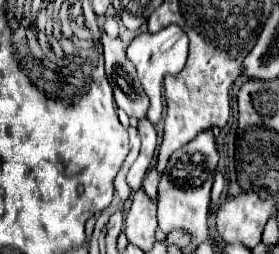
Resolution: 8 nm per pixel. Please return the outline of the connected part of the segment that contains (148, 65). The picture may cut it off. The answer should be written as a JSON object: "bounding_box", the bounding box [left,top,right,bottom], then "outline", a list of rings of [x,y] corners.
{"bounding_box":[126,25,188,125],"outline":[[[170,25],[158,33],[140,33],[130,41],[126,49],[126,57],[136,67],[136,75],[146,95],[150,97],[150,109],[146,117],[150,119],[152,125],[158,125],[162,117],[162,79],[166,73],[176,75],[184,69],[184,63],[188,59],[188,35],[178,25]]]}

